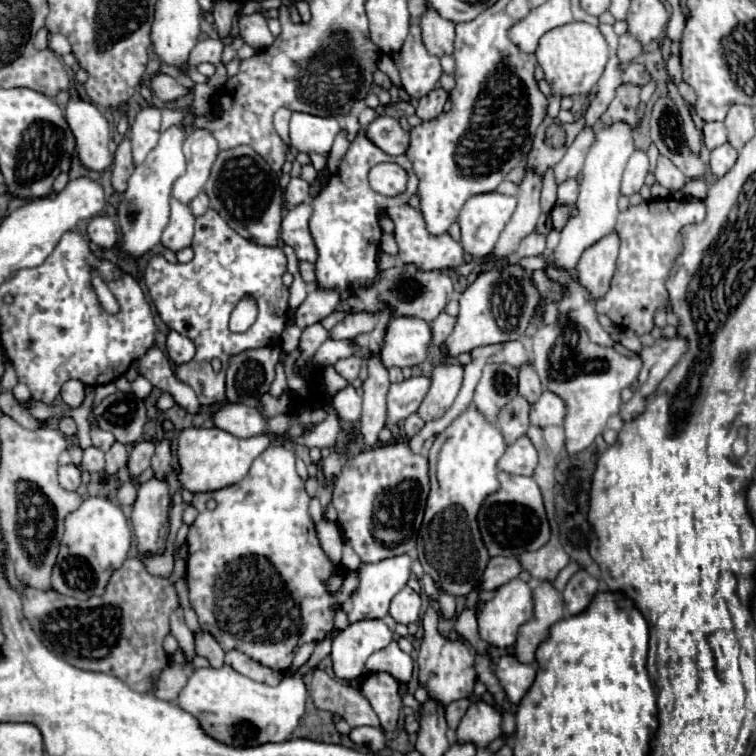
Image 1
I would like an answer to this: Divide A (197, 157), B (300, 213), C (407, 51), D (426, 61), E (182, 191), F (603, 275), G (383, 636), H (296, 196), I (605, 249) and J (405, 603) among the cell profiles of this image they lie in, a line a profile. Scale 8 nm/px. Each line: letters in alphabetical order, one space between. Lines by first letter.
A E
B
C D
F I
G
H
J

